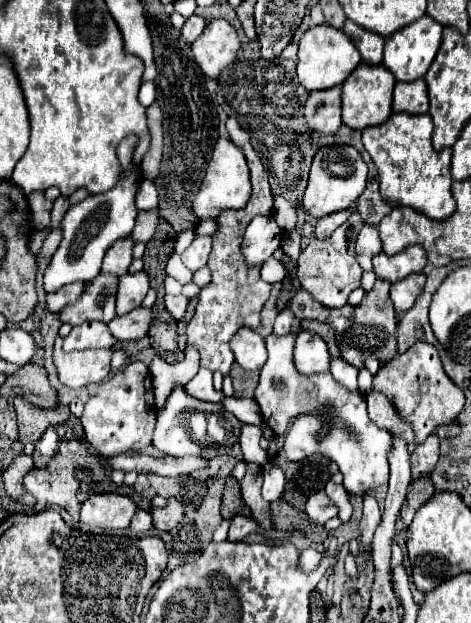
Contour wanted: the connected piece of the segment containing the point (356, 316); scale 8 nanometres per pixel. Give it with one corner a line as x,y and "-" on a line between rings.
377,279
375,287
369,293
365,293
363,301
357,307
345,305
341,309
327,309
321,303
317,303
315,299
307,297
307,291
303,291
303,289
299,289
293,295
289,305
299,321
301,319
317,319
317,321
329,323
335,329
341,357
355,369
363,369
363,361
371,355
381,361
389,361
399,353
397,351
397,333
395,333
397,331
397,313
395,313
393,301
389,297
389,287
391,287
391,283

